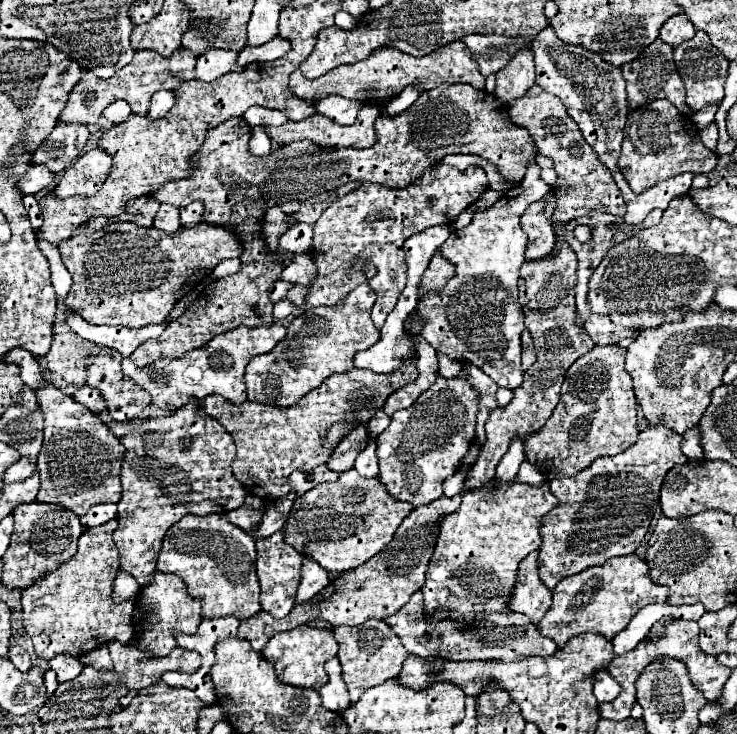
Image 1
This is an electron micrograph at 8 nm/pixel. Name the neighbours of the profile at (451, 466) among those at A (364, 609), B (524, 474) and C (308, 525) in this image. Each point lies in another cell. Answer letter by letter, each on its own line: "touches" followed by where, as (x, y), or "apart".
A: touches (429, 502)
B: apart
C: touches (392, 495)

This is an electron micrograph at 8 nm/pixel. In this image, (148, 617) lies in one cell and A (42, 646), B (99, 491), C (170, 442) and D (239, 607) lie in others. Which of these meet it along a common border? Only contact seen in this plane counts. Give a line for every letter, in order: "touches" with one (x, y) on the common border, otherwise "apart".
A: touches (131, 622)
B: apart
C: touches (151, 582)
D: touches (186, 588)

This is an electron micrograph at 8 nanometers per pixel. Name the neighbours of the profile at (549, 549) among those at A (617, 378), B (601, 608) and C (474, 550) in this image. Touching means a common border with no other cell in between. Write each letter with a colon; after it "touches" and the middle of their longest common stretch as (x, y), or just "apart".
A: touches (595, 459)
B: touches (590, 567)
C: touches (547, 512)

